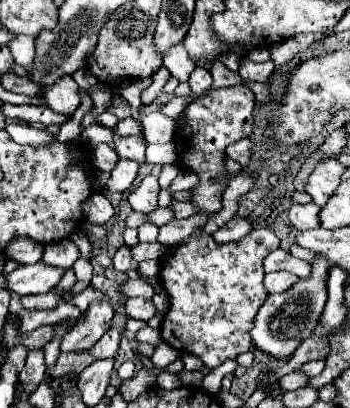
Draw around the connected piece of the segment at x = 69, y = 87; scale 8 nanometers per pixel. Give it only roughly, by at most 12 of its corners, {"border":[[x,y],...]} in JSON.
{"border":[[68,75],[46,89],[48,107],[74,113],[80,87]]}

